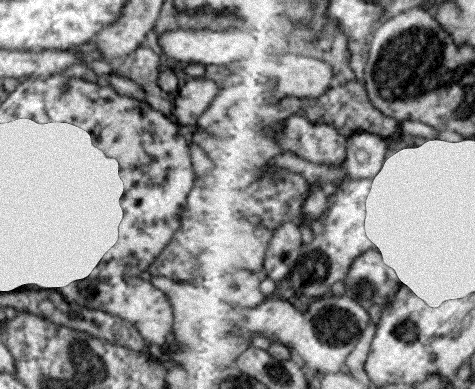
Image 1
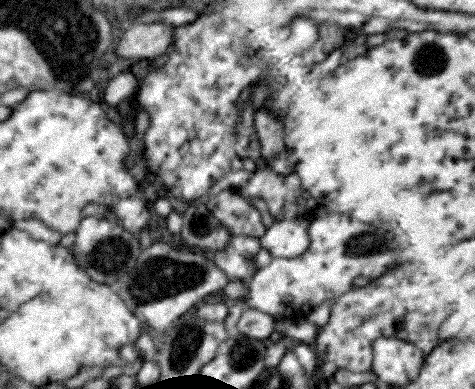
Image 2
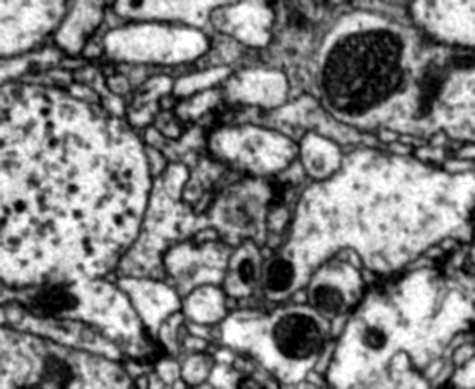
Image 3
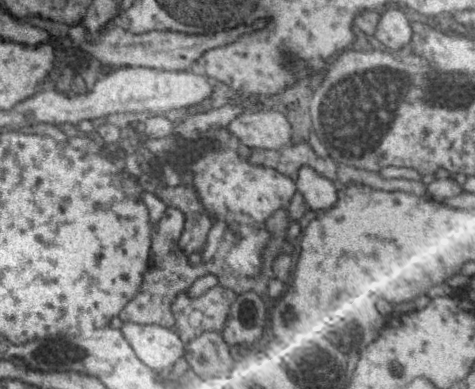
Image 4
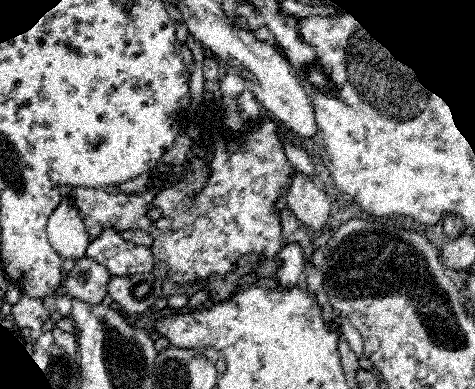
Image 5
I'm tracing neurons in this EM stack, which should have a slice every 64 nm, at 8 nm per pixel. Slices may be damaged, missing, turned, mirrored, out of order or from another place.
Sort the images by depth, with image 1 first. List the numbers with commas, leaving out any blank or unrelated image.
1, 3, 4, 5, 2

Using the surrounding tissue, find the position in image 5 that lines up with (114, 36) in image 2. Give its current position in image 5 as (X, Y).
(334, 228)

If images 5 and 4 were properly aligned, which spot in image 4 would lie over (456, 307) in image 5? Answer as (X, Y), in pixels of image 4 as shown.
(442, 70)

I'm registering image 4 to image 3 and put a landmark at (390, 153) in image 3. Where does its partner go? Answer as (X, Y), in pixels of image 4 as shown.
(389, 191)

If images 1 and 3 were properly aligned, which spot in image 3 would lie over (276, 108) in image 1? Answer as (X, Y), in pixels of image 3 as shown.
(232, 122)

